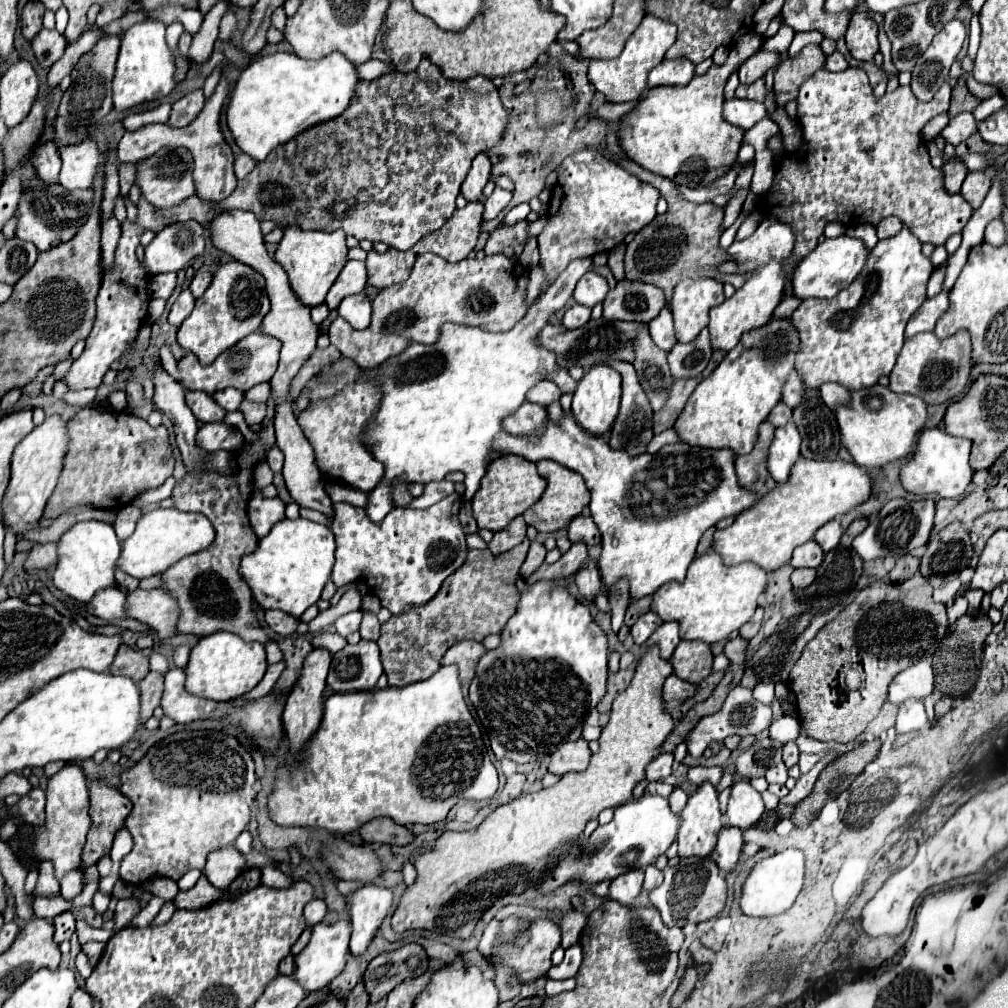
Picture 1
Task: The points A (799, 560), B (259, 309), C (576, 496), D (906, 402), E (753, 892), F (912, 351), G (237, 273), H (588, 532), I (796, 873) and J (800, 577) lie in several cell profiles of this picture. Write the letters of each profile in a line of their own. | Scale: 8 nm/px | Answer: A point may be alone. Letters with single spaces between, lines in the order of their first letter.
A
B G
C
D
E I
F
H
J

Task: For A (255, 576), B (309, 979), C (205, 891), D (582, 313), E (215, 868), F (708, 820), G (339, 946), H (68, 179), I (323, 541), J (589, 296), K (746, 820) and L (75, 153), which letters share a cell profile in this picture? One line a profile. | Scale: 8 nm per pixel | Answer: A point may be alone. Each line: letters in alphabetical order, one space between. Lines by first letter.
A I
B G
C
D
E
F
H L
J
K

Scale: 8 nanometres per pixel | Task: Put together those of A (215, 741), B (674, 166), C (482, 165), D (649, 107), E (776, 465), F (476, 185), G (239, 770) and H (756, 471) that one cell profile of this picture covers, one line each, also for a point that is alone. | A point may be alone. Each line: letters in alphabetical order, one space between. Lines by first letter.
A G
B D
C F
E
H

